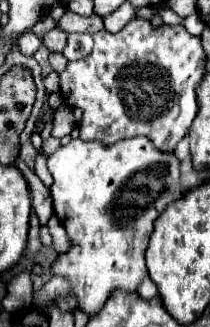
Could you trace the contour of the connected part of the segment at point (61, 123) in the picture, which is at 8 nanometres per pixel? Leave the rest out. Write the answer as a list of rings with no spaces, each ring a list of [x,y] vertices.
[[[62,107],[56,115],[56,121],[54,121],[54,129],[52,129],[52,135],[56,139],[64,137],[64,135],[70,135],[70,131],[76,127],[74,123],[74,115],[72,115],[72,109],[70,107]]]

